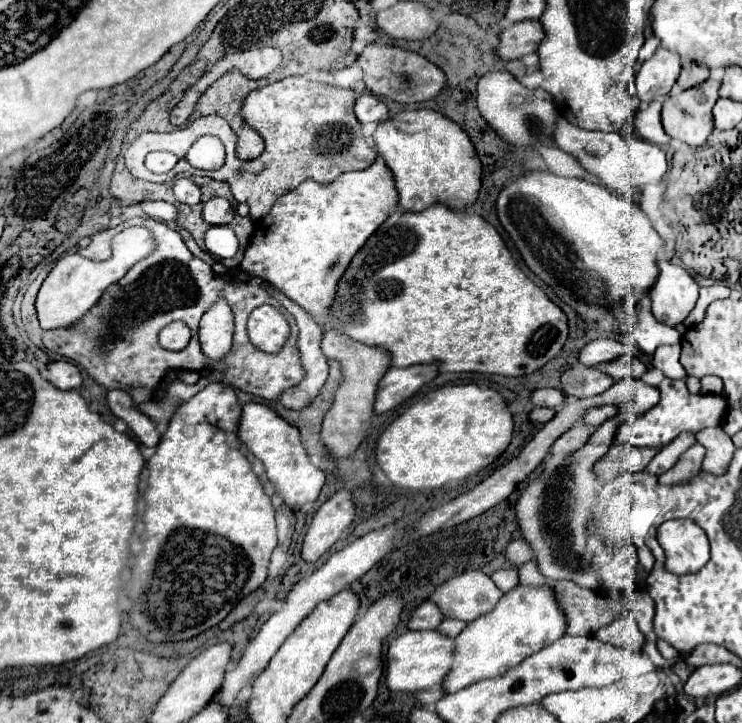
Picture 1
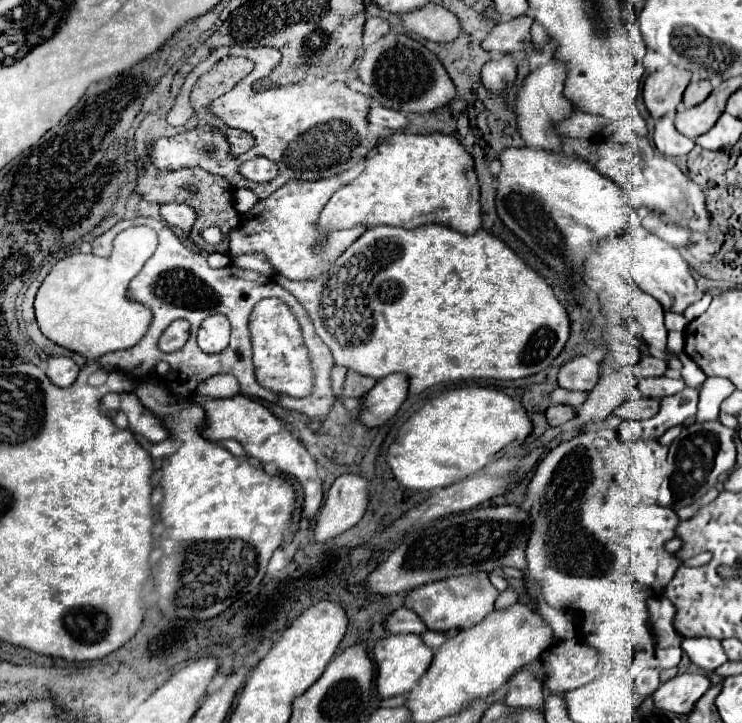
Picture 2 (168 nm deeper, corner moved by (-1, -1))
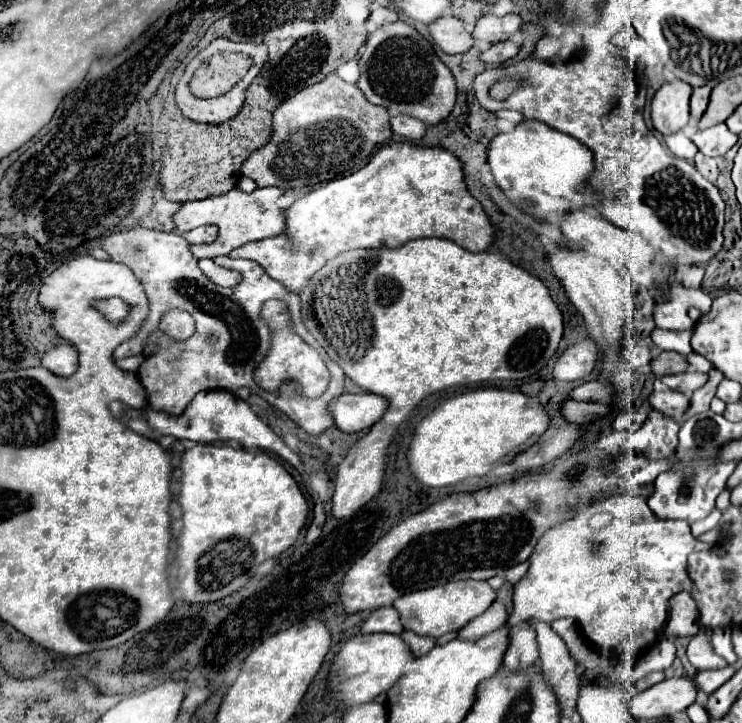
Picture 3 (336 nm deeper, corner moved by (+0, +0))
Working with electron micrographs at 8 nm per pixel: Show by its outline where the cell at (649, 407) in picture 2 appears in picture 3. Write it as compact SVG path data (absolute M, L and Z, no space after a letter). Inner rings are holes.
M656 381L656 389L648 397L648 403L652 409L662 411L664 415L670 415L674 419L684 419L690 407L690 399L684 393L664 387L662 381Z

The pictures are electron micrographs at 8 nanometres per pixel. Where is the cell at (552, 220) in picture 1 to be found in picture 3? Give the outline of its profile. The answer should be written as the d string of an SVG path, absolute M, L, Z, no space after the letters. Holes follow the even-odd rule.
M522 119L522 123L518 123L510 133L498 133L496 139L492 139L492 143L490 143L488 163L490 163L496 185L510 199L510 203L516 205L522 213L530 213L536 219L560 223L560 217L564 215L564 211L584 209L584 207L596 203L596 195L580 191L580 187L584 185L584 179L588 179L588 175L594 169L592 153L574 137L560 133L536 119Z

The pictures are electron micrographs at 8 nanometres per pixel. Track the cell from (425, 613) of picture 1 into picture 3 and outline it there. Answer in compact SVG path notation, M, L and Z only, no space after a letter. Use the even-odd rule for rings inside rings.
M382 607L372 611L372 615L362 625L362 633L380 633L380 631L394 633L394 635L402 633L400 615L396 613L394 607Z

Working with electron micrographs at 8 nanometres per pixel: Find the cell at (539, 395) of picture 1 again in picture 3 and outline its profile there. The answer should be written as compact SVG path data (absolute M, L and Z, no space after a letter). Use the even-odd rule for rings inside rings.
M588 381L572 389L570 397L576 401L608 401L614 395L614 387L604 381Z

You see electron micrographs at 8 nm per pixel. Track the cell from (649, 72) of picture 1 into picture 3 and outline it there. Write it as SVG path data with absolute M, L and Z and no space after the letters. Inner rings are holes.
M684 81L664 83L652 99L652 125L662 135L672 135L686 127L690 119L690 85Z

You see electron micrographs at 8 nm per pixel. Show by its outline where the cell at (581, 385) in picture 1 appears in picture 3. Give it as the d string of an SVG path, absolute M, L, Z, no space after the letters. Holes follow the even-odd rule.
M586 337L574 345L570 345L560 357L552 371L554 379L560 381L578 381L592 373L598 361L598 345Z

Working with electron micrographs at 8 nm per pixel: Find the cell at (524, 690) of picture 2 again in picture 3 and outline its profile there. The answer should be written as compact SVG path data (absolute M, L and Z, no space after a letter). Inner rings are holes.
M518 623L510 629L508 649L504 653L504 667L510 671L528 669L538 661L536 631L530 623Z

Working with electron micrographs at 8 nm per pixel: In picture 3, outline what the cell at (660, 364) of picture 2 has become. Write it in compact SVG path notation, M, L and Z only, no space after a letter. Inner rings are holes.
M662 351L656 359L652 359L652 373L660 379L664 375L672 373L684 373L688 371L688 361L684 355L676 351Z

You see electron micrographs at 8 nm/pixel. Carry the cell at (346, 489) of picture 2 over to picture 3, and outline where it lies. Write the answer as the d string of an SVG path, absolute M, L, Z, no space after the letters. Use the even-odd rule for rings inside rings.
M416 239L416 241L408 241L404 247L400 249L358 249L358 251L346 251L344 255L338 255L336 259L328 261L306 285L306 289L300 295L302 303L302 323L306 325L306 329L314 335L314 339L324 347L324 351L328 353L328 357L338 363L346 377L350 377L362 391L380 395L384 399L388 399L388 409L382 415L382 419L378 423L374 423L370 427L370 431L360 437L360 441L356 441L348 453L344 455L344 459L338 465L338 473L336 473L336 491L332 497L332 515L336 519L342 517L350 517L354 515L362 505L366 505L372 497L376 497L382 489L382 481L386 475L386 457L388 457L388 447L400 427L400 423L410 415L410 411L428 395L440 391L440 389L448 389L454 385L468 385L468 383L480 383L480 381L496 381L496 379L526 379L534 373L538 373L548 361L550 357L556 353L558 343L562 339L562 313L558 311L556 303L552 301L548 289L544 283L540 283L540 279L532 277L530 273L526 273L522 267L510 263L502 253L498 251L484 251L484 253L470 253L466 249L462 249L460 245L448 241L448 239Z

